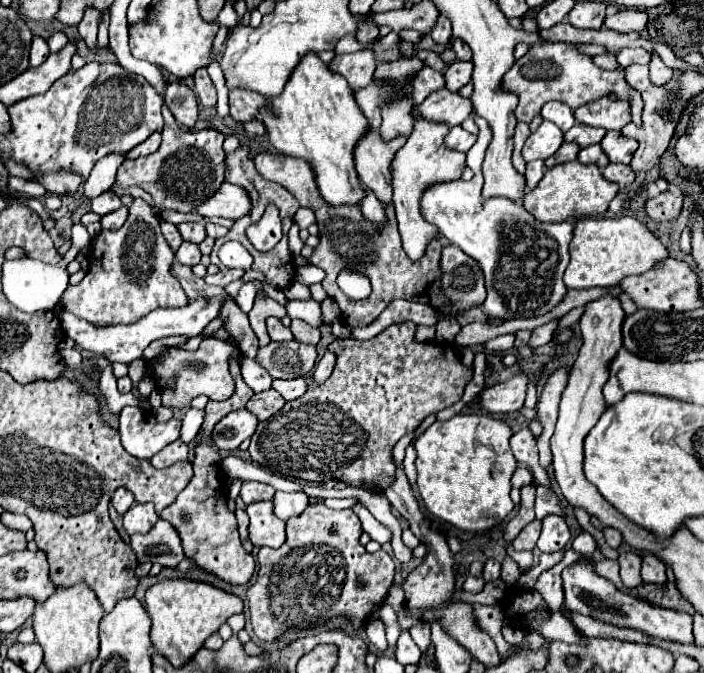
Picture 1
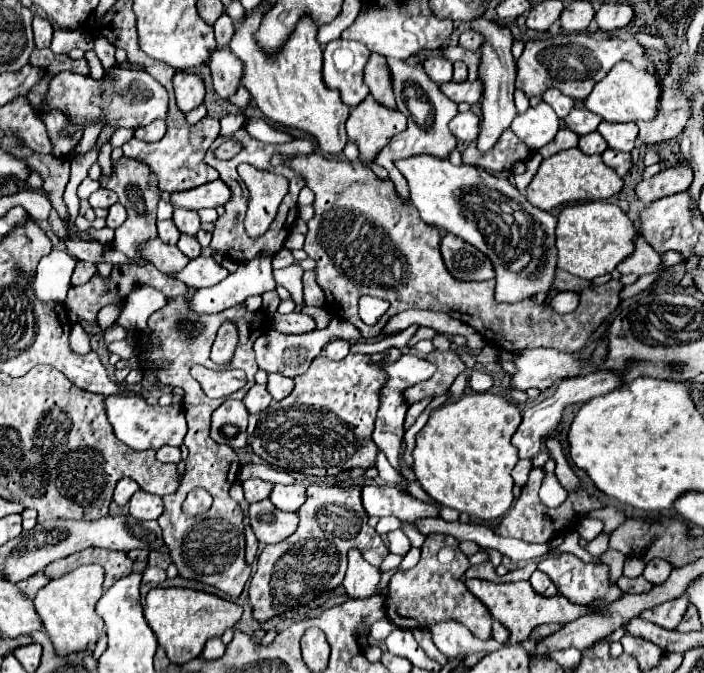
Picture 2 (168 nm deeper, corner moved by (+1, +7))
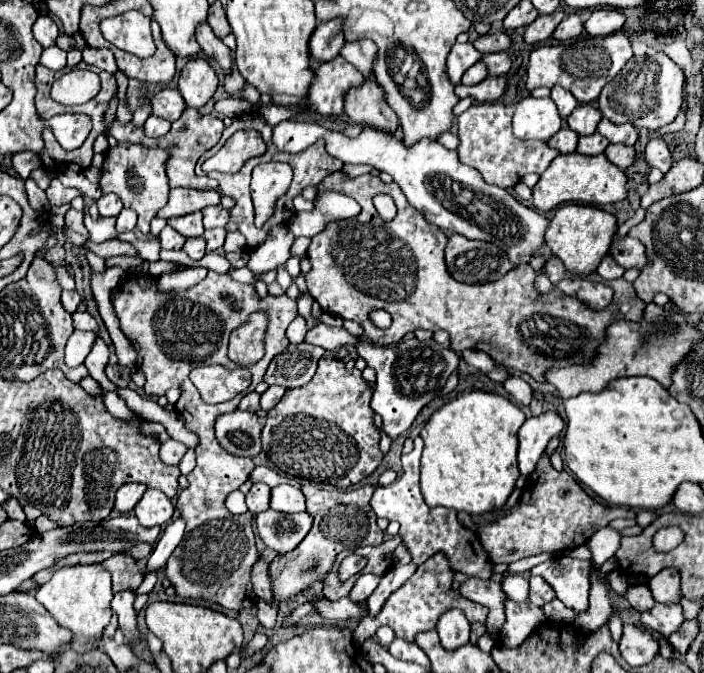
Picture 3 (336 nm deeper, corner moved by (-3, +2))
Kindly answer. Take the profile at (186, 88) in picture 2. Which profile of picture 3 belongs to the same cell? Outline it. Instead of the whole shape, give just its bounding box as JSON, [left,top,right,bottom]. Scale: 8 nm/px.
[179,57,219,109]

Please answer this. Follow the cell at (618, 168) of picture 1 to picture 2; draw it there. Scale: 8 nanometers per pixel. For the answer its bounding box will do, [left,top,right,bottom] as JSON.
[601,150,633,170]

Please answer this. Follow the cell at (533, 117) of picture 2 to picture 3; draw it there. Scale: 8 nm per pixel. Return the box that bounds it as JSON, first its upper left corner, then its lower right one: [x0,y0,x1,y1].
[513,97,561,141]

